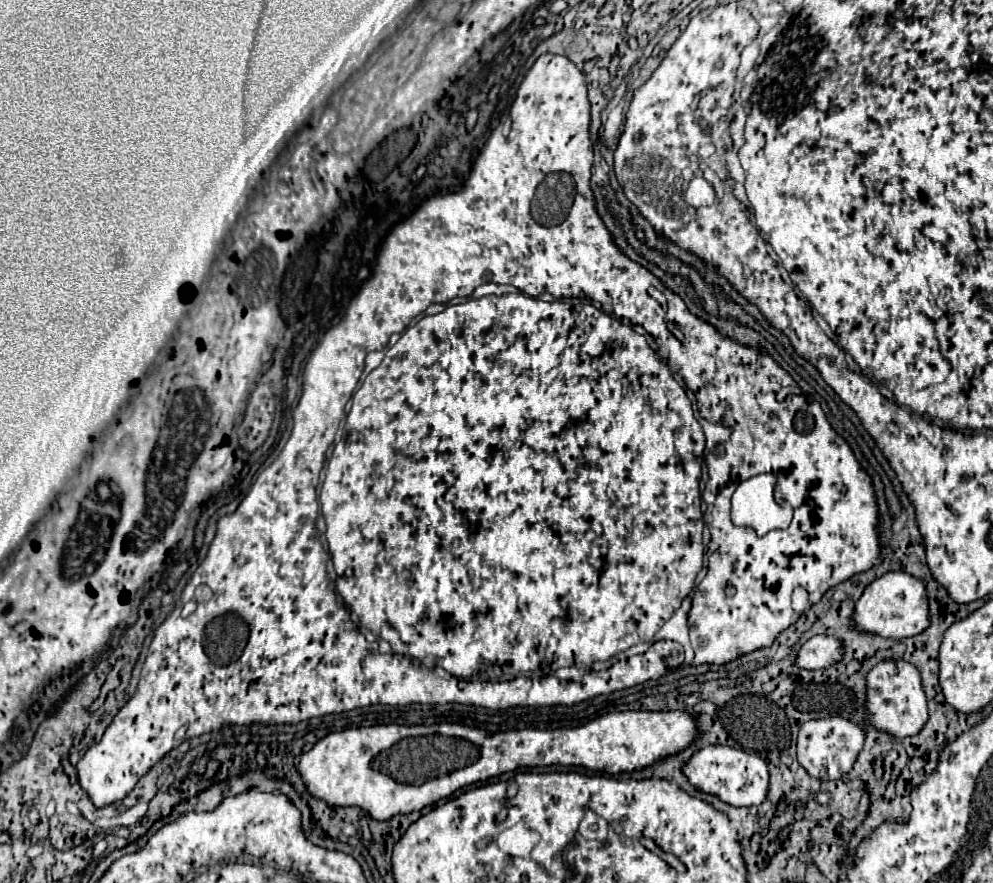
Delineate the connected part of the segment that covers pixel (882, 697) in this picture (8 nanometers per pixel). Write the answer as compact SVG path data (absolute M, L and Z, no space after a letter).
M880 662L874 666L868 676L868 700L866 706L872 714L872 724L894 736L914 736L928 720L926 696L920 686L920 674L908 662Z

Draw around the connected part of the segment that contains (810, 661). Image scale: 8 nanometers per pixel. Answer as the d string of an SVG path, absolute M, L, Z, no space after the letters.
M814 636L800 648L796 664L800 668L808 668L808 670L828 668L828 666L840 662L842 656L844 656L844 646L838 638Z

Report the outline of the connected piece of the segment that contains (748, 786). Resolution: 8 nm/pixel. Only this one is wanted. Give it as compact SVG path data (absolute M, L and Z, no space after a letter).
M706 746L698 750L684 766L684 774L692 786L706 794L716 794L732 806L756 806L762 804L768 794L769 771L766 762L758 754L748 754L730 746Z

